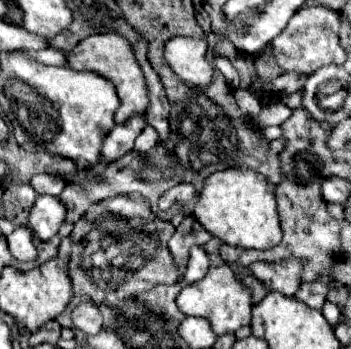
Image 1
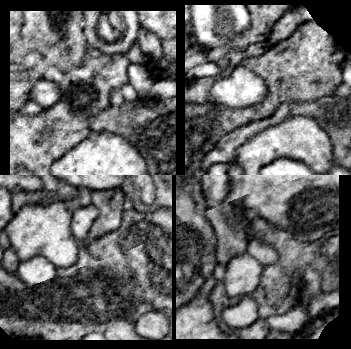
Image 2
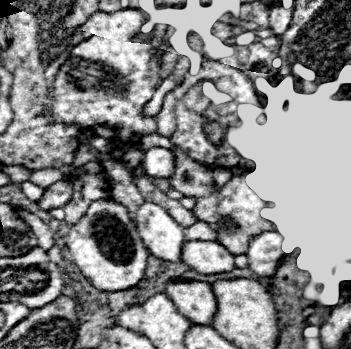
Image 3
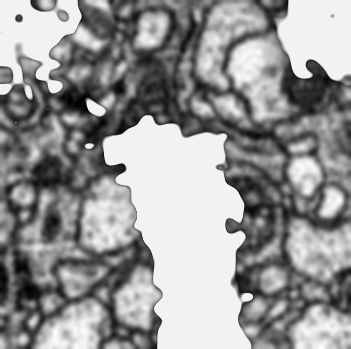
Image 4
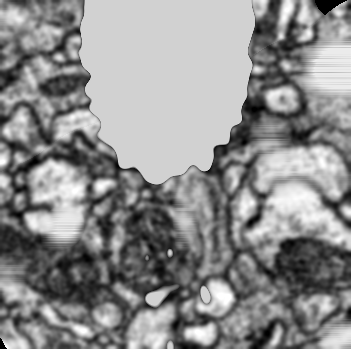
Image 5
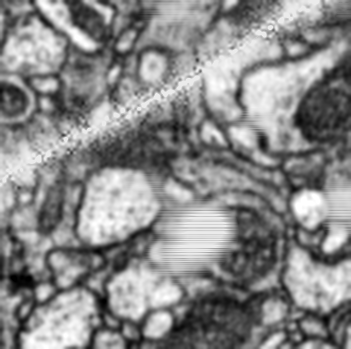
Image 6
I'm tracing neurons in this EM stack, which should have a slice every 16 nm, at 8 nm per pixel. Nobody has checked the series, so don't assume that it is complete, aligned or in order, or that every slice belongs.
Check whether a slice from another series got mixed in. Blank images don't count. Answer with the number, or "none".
3

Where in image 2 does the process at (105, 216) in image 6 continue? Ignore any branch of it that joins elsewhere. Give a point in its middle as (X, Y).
(106, 170)

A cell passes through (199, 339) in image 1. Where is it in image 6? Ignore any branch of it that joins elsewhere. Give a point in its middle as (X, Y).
(157, 326)

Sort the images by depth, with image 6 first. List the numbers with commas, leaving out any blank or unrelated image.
6, 5, 4, 2, 1

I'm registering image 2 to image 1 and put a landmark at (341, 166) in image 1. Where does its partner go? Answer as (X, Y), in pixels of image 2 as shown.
(56, 72)

